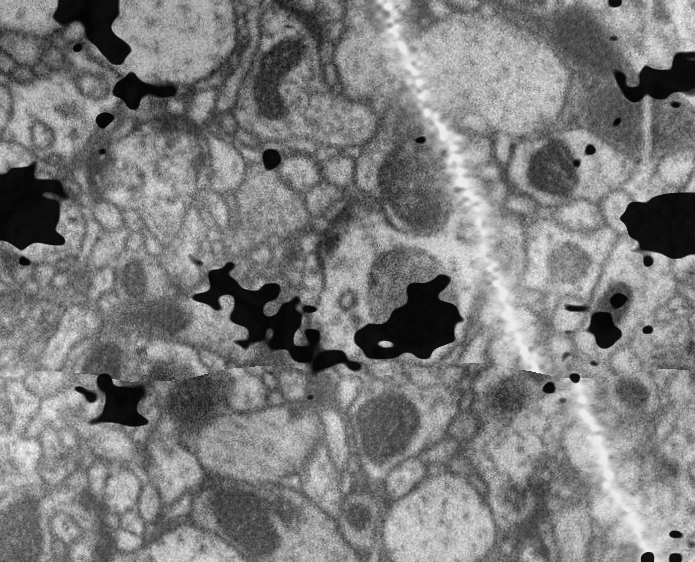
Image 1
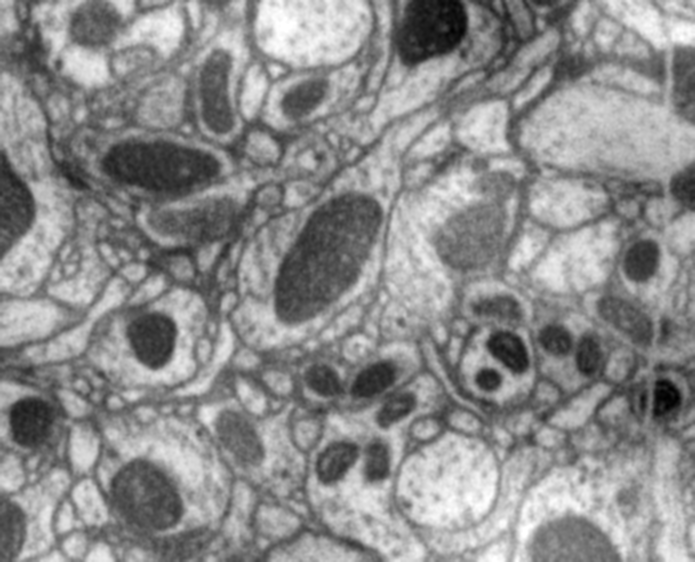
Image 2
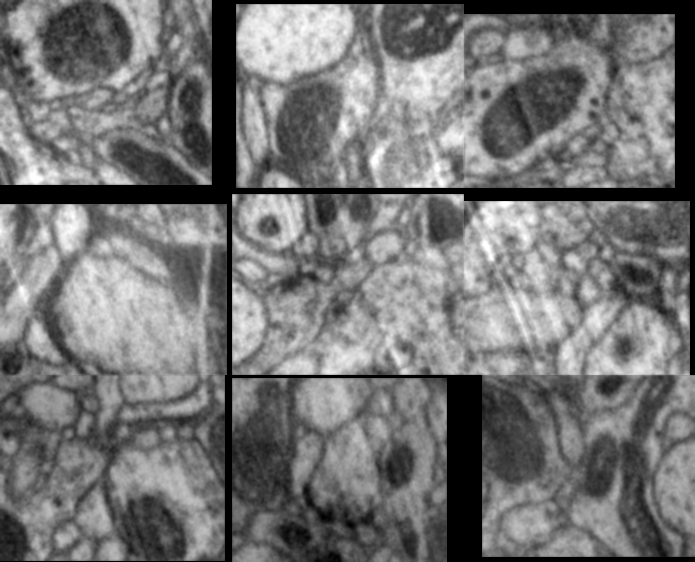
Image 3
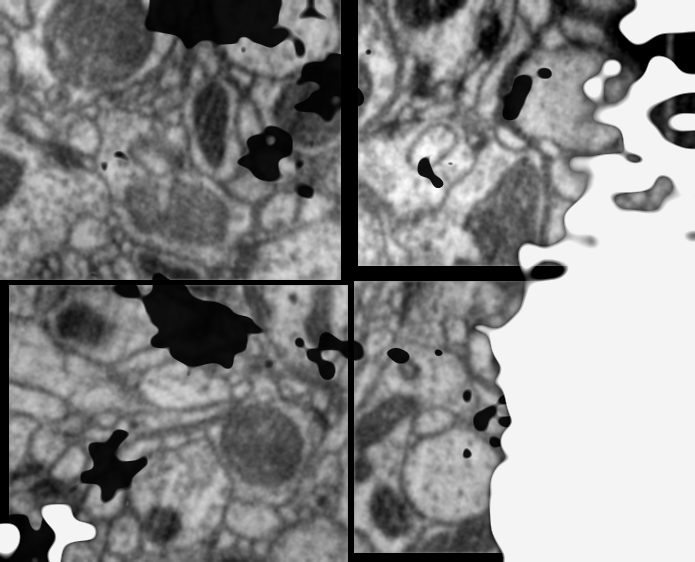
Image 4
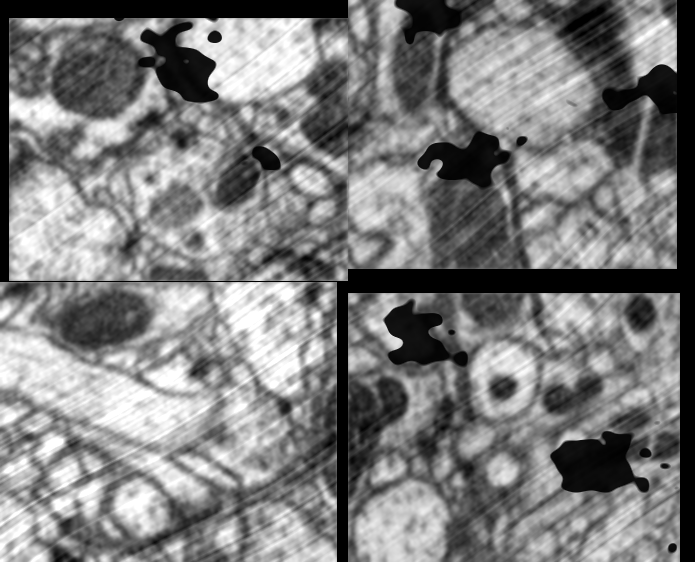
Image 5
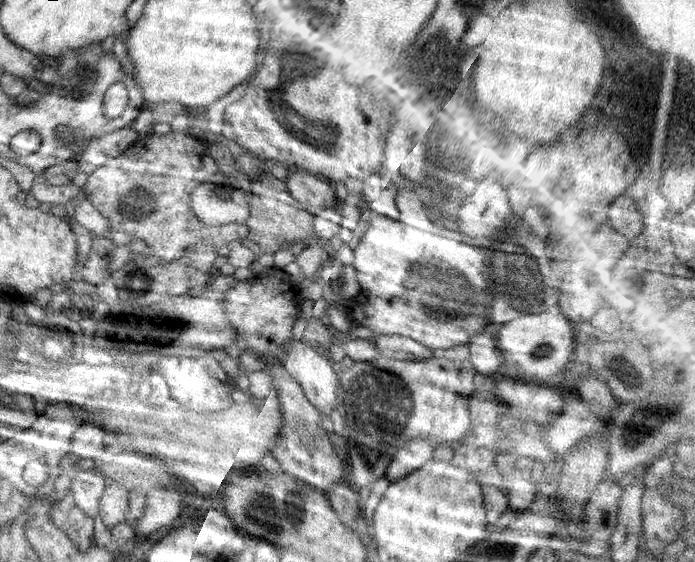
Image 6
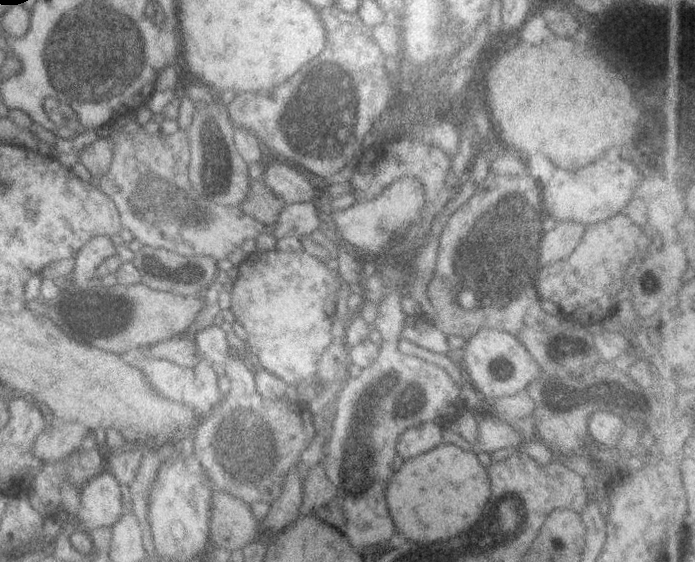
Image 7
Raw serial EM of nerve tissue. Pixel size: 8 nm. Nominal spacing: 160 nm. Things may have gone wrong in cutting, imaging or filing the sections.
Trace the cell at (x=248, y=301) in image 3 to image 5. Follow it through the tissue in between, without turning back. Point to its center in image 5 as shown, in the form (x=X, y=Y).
(x=404, y=530)

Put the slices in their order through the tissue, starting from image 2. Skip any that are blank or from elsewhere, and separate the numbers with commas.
2, 3, 4, 7, 5, 6, 1

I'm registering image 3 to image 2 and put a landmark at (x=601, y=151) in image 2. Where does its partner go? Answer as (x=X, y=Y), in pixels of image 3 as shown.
(x=141, y=354)

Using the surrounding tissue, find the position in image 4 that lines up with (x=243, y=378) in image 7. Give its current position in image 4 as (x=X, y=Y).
(x=263, y=386)

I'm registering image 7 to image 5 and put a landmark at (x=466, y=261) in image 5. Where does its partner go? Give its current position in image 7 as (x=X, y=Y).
(x=478, y=281)

